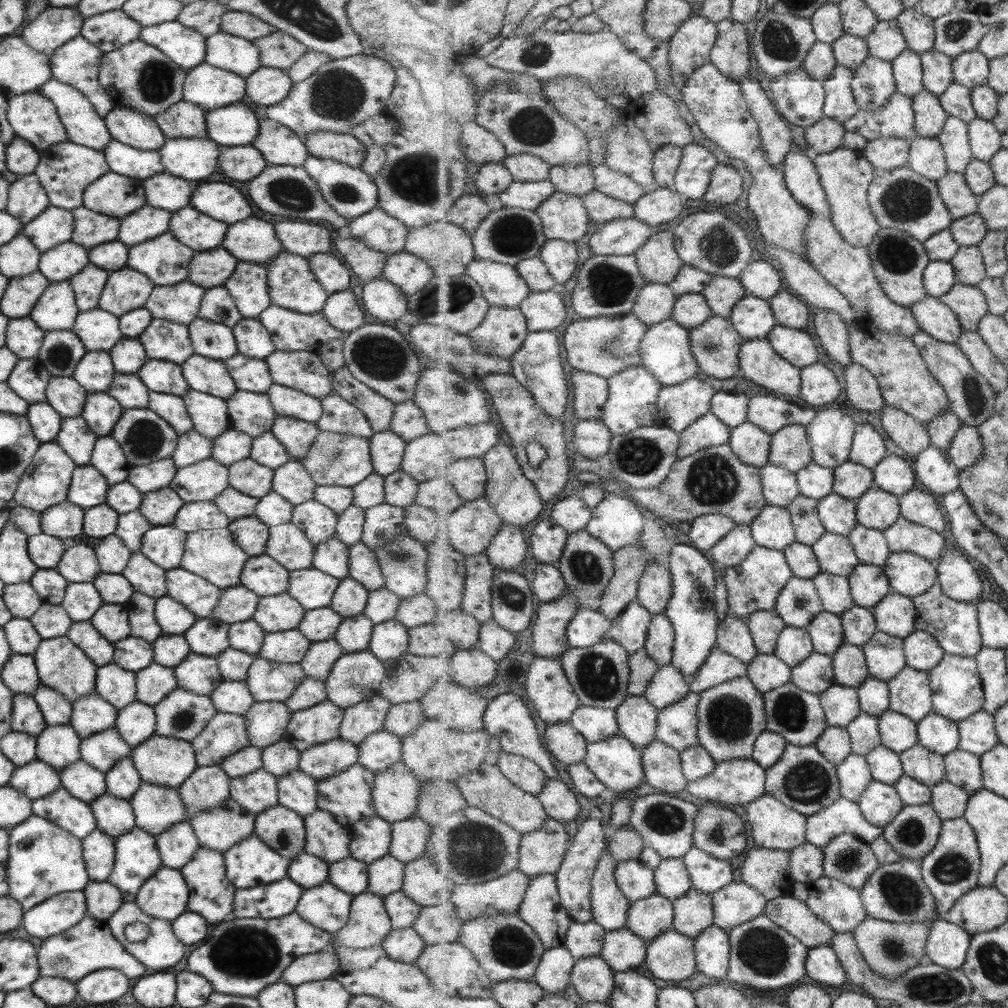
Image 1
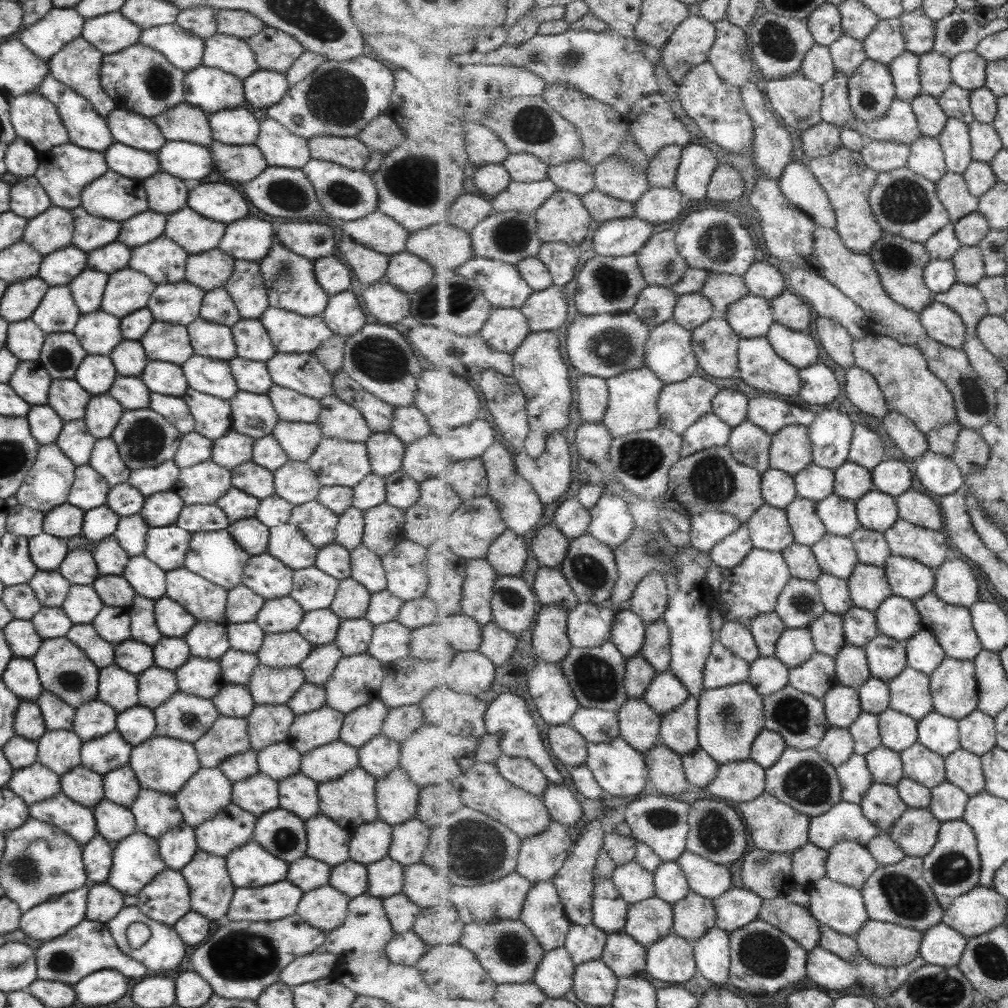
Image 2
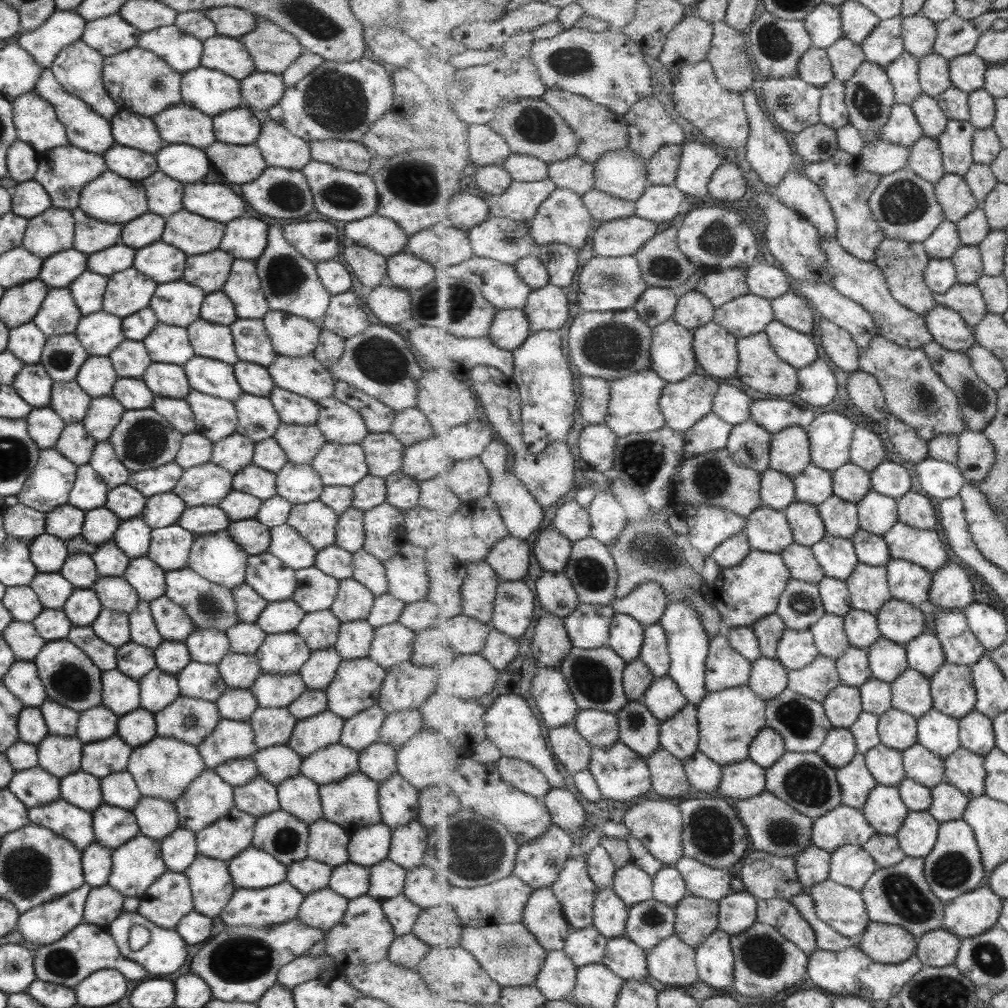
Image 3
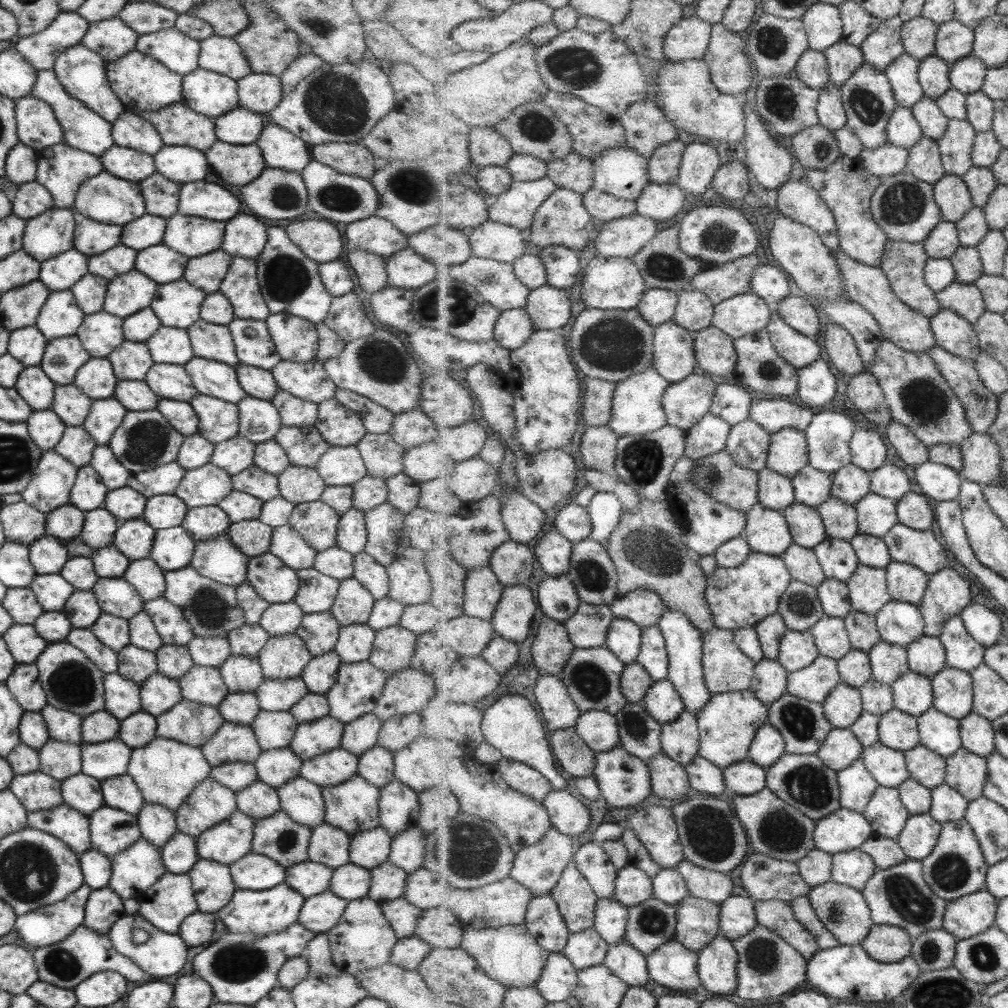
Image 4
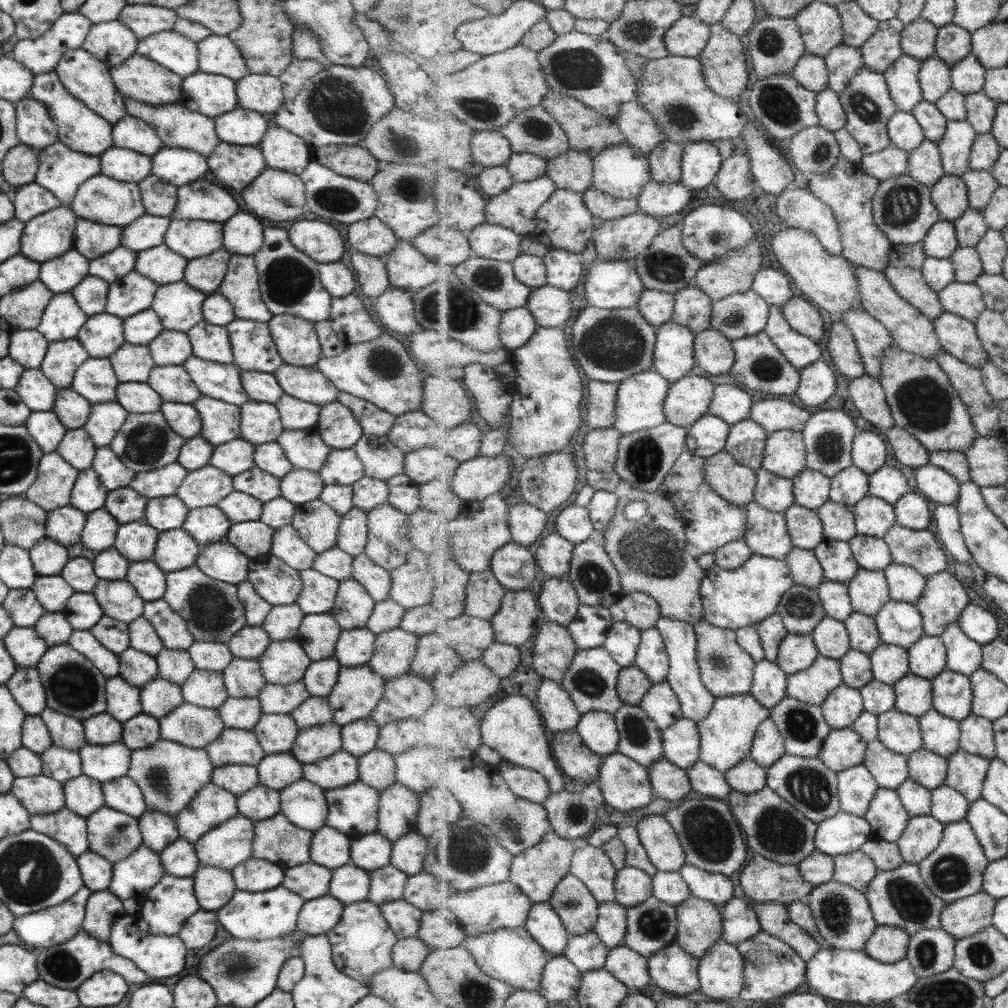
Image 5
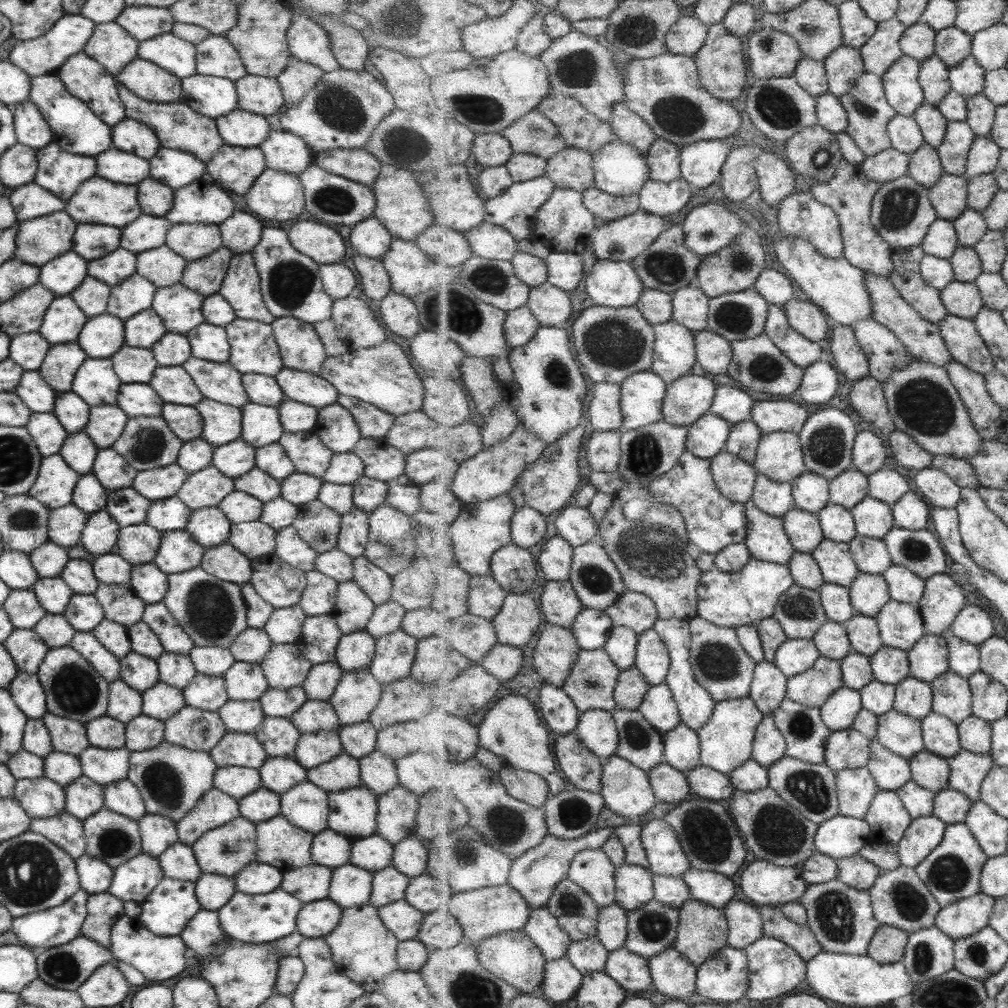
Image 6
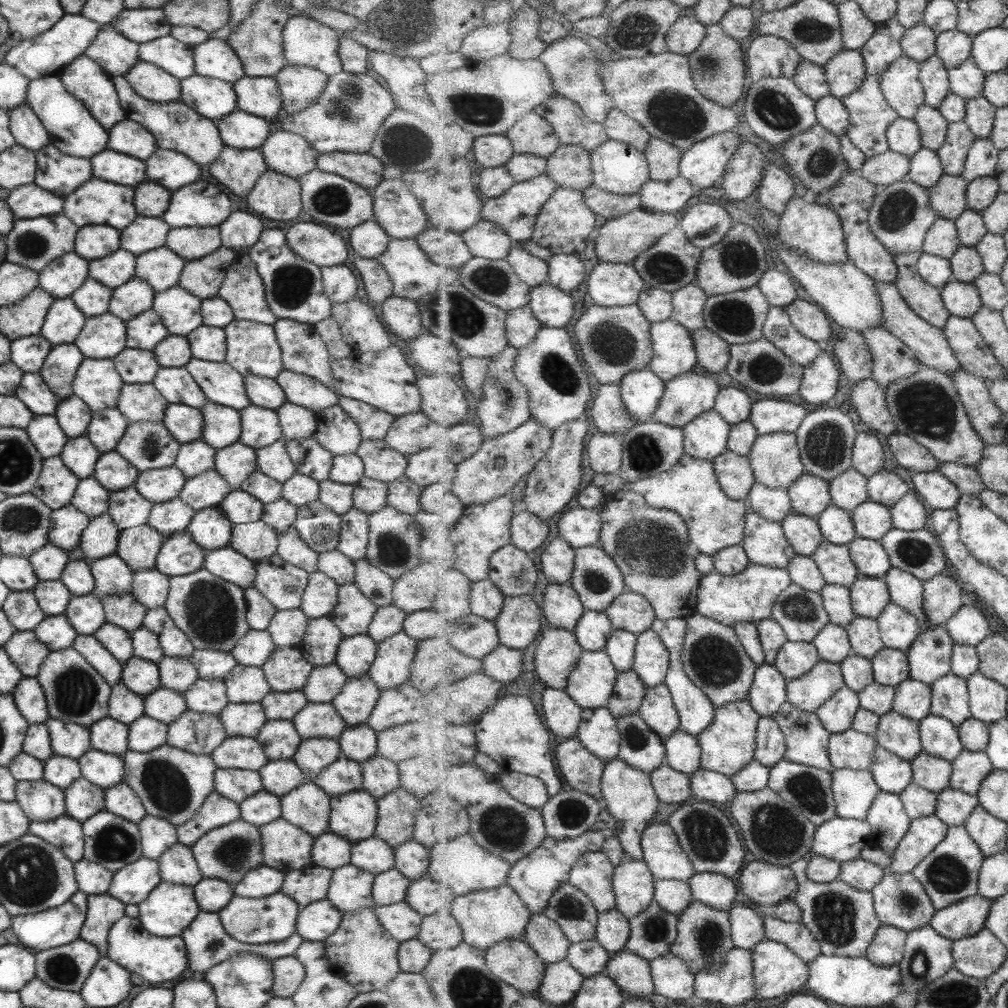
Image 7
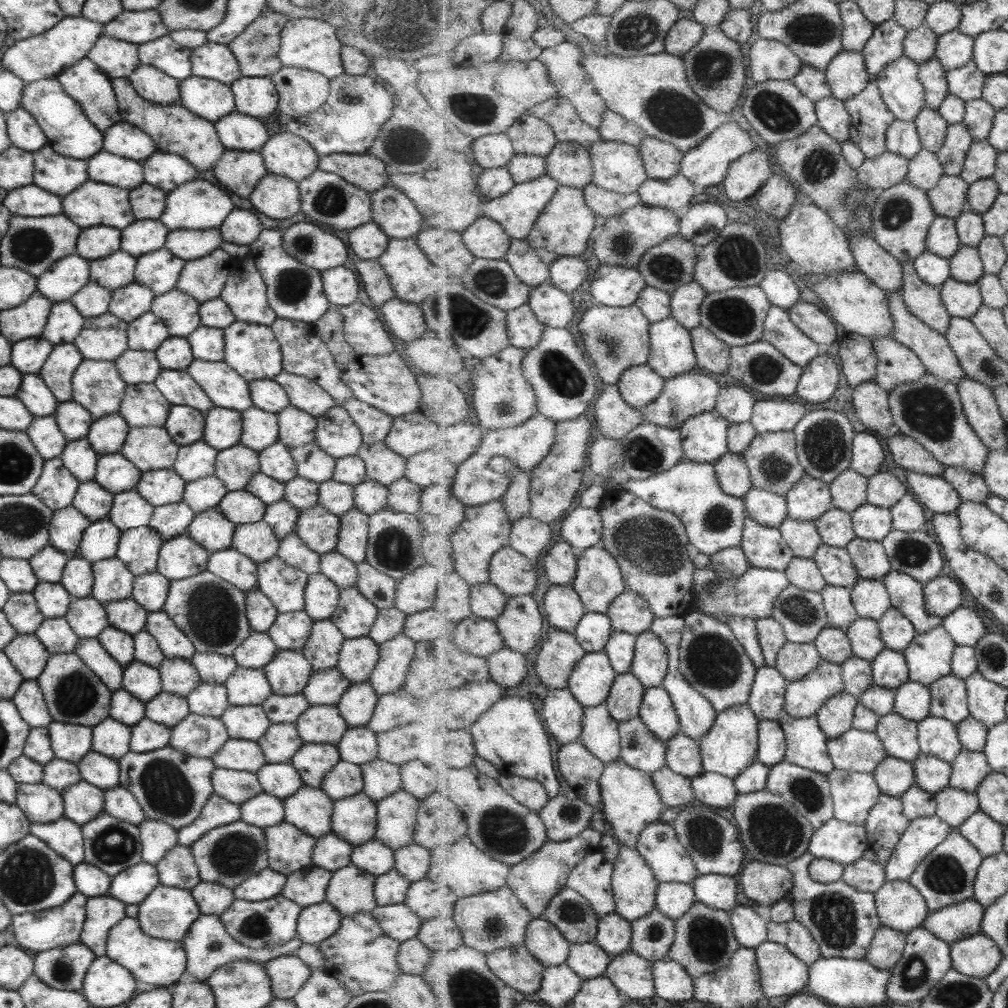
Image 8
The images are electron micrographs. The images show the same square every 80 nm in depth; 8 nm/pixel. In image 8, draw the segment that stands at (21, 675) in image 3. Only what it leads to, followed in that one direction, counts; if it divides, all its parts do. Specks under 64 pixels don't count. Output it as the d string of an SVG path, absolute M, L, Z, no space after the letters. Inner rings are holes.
M25 680L10 698L15 705L19 717L30 728L43 728L51 724L41 691L34 680Z

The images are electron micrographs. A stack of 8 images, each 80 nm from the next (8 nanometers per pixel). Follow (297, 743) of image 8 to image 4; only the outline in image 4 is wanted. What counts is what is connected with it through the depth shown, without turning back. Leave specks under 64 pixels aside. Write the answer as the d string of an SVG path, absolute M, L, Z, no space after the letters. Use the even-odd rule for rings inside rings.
M259 710L257 717L250 723L258 747L262 750L285 748L293 738L296 721L289 711L264 712Z

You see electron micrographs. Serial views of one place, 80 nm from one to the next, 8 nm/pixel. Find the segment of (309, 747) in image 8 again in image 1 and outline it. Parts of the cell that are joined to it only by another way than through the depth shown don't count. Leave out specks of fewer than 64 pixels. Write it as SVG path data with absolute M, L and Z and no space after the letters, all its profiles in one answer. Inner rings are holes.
M324 700L311 708L291 712L282 739L303 752L315 744L338 738L343 711Z

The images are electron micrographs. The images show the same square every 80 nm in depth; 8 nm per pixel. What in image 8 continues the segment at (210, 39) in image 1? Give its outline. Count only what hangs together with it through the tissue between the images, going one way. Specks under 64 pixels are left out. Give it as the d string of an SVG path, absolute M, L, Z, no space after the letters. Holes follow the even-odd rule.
M207 41L201 46L190 49L191 74L223 85L232 84L242 76L237 61L227 45Z

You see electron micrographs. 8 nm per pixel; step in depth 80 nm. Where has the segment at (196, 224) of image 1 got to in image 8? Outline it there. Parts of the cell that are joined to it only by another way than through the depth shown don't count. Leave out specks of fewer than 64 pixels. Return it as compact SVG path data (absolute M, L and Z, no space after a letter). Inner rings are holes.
M218 228L197 231L176 229L168 232L164 248L173 256L188 261L207 256L219 248L221 242Z

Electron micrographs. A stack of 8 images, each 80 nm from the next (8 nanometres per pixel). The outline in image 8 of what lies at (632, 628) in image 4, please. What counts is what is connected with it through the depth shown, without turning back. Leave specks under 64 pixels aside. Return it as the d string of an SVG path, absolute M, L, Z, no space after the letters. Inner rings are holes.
M614 630L604 652L609 655L613 668L618 673L629 673L636 655L637 635Z

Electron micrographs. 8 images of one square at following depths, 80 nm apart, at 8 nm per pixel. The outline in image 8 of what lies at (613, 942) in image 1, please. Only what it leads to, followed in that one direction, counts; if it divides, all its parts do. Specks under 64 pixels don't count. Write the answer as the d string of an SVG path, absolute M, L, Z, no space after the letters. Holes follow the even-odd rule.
M630 950L613 957L604 977L608 977L630 1000L653 998L656 995L653 968L654 961Z

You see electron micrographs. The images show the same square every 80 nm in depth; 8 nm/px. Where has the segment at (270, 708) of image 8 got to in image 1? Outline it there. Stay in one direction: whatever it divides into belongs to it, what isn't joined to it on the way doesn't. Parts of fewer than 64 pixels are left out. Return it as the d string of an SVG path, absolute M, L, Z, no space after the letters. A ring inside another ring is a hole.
M255 655L244 682L254 702L284 703L304 677L299 663L279 664Z

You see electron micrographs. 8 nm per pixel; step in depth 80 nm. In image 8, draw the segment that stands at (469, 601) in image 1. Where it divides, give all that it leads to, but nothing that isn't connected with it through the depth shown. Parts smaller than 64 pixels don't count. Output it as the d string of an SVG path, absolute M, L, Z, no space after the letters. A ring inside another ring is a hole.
M491 582L472 586L472 611L478 617L495 621L504 614L508 599L509 596Z

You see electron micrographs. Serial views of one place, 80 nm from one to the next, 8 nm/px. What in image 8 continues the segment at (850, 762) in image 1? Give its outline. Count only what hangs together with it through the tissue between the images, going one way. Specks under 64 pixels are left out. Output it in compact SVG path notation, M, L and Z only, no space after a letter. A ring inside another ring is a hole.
M835 769L829 774L836 817L849 824L866 824L869 813L876 806L882 790L874 773Z

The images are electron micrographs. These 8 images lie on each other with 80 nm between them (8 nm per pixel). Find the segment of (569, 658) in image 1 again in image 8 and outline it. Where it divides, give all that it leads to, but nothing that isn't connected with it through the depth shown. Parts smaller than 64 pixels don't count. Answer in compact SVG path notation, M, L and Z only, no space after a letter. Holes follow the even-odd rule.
M587 652L572 672L568 688L585 707L594 707L606 702L617 675L607 653Z

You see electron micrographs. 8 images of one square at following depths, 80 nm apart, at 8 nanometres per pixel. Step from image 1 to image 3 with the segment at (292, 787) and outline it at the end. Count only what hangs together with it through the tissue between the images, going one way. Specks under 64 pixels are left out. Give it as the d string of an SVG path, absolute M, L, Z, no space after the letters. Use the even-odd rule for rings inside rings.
M299 774L276 786L279 809L306 825L322 818L318 784Z

